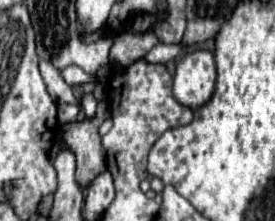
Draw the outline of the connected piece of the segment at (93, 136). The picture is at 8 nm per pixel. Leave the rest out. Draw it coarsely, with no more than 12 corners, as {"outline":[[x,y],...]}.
{"outline":[[94,117],[62,125],[62,141],[76,155],[76,181],[86,187],[106,171]]}

